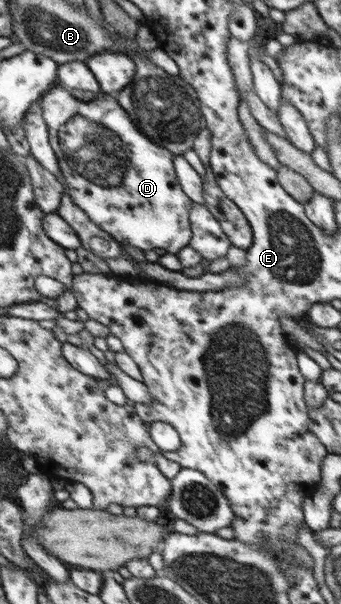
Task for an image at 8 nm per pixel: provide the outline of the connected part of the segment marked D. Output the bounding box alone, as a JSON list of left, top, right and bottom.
[40,84,193,255]

